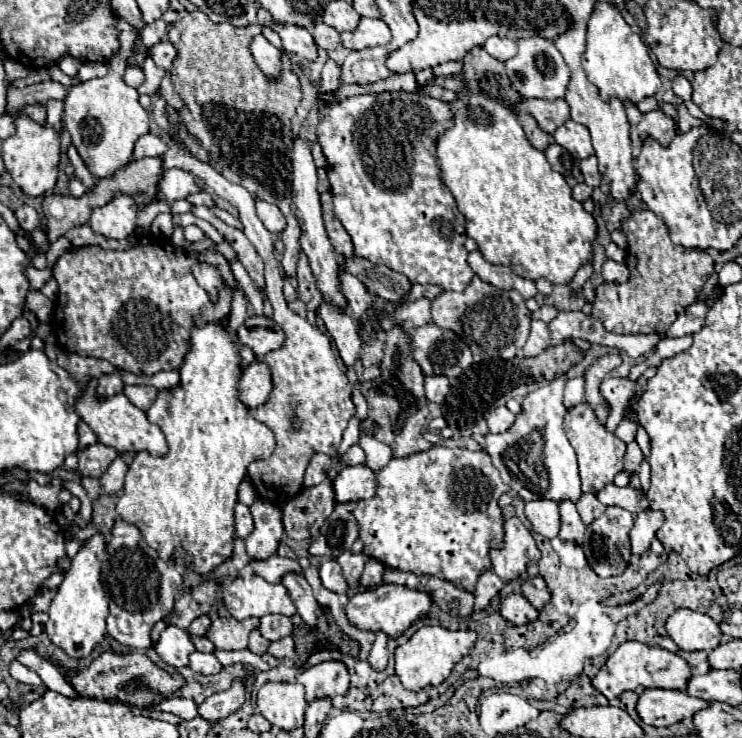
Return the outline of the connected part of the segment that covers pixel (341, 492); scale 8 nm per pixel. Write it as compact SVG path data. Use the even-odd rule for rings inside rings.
M366 465L346 467L334 479L334 493L336 501L360 501L370 499L376 493L376 473Z

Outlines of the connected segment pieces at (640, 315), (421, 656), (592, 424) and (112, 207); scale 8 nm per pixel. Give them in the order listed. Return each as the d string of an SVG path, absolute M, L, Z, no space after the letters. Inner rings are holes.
M636 211L624 223L622 231L628 239L626 265L630 279L626 283L604 281L596 287L596 299L592 315L598 317L610 333L636 335L664 331L678 315L692 305L706 283L706 275L714 271L714 259L708 251L684 249L670 241L668 229L662 219L652 211Z
M424 625L420 627L404 645L396 647L396 675L402 685L410 691L418 691L426 685L440 685L452 671L452 667L470 653L476 643L476 631L458 629L450 631L440 625Z
M578 403L566 411L564 429L566 429L568 441L574 447L576 457L578 457L582 493L598 493L604 485L610 485L612 479L622 471L626 443L622 439L618 439L616 433L608 431L602 423L598 423L598 417L588 403Z
M118 195L104 207L94 209L90 227L108 239L126 239L136 229L138 203L130 195Z

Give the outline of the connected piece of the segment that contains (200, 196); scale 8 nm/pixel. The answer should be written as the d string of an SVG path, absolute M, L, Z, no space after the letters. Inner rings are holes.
M204 191L194 193L194 195L188 195L188 197L186 197L186 201L194 203L194 205L206 205L206 207L214 207L214 205L216 205L214 197L212 197L212 195L208 195L208 193L204 193Z

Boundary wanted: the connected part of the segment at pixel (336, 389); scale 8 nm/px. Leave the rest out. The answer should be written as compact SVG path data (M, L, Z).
M172 137L172 143L162 155L164 167L182 167L184 171L192 171L194 175L202 177L218 197L224 197L228 203L232 203L238 213L240 221L244 225L244 235L248 241L256 247L258 255L264 259L266 265L266 297L270 299L274 307L274 321L278 321L286 329L286 345L282 349L276 349L274 353L266 353L264 361L272 369L272 393L270 399L252 409L254 419L268 425L276 435L276 449L268 459L252 461L248 467L248 477L258 493L258 497L274 501L274 503L286 503L294 493L302 491L302 479L308 465L308 459L314 453L326 453L334 457L338 453L338 445L342 441L342 433L348 425L348 419L356 413L352 403L352 383L336 363L332 345L324 333L320 333L316 327L312 327L306 319L298 317L286 307L286 299L282 295L282 271L278 261L272 255L272 233L262 225L262 221L256 215L254 199L252 195L236 183L230 183L224 179L218 171L212 169L212 165L198 161L192 157L186 147L178 143Z

